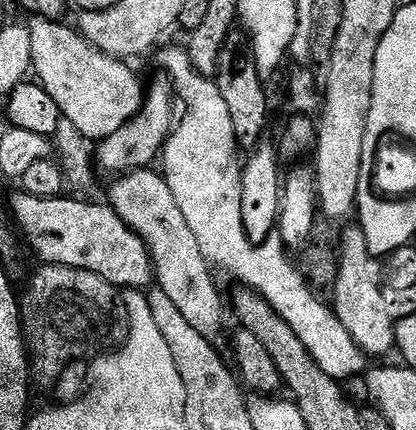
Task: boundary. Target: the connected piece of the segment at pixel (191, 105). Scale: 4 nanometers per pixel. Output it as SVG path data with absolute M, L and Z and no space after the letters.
M171 46L161 51L157 60L163 71L173 85L174 93L178 101L183 102L183 116L178 119L176 126L165 142L165 147L161 153L162 175L171 196L175 199L175 204L182 212L184 220L187 221L188 228L195 236L196 244L199 246L200 254L205 258L210 267L223 270L231 277L239 280L240 285L253 289L264 296L266 300L291 324L292 330L299 336L304 347L311 352L312 358L327 376L331 376L340 382L347 382L347 379L358 375L360 377L367 368L367 356L362 352L350 333L339 321L336 311L330 306L328 301L320 299L313 293L313 289L305 280L305 275L301 273L296 265L293 266L285 259L287 253L280 231L274 231L265 242L254 244L246 236L242 228L242 180L240 163L237 164L237 154L239 155L237 138L234 136L234 129L231 123L230 112L227 104L224 103L223 96L220 95L216 81L210 77L198 73L191 64L188 51L184 47Z

